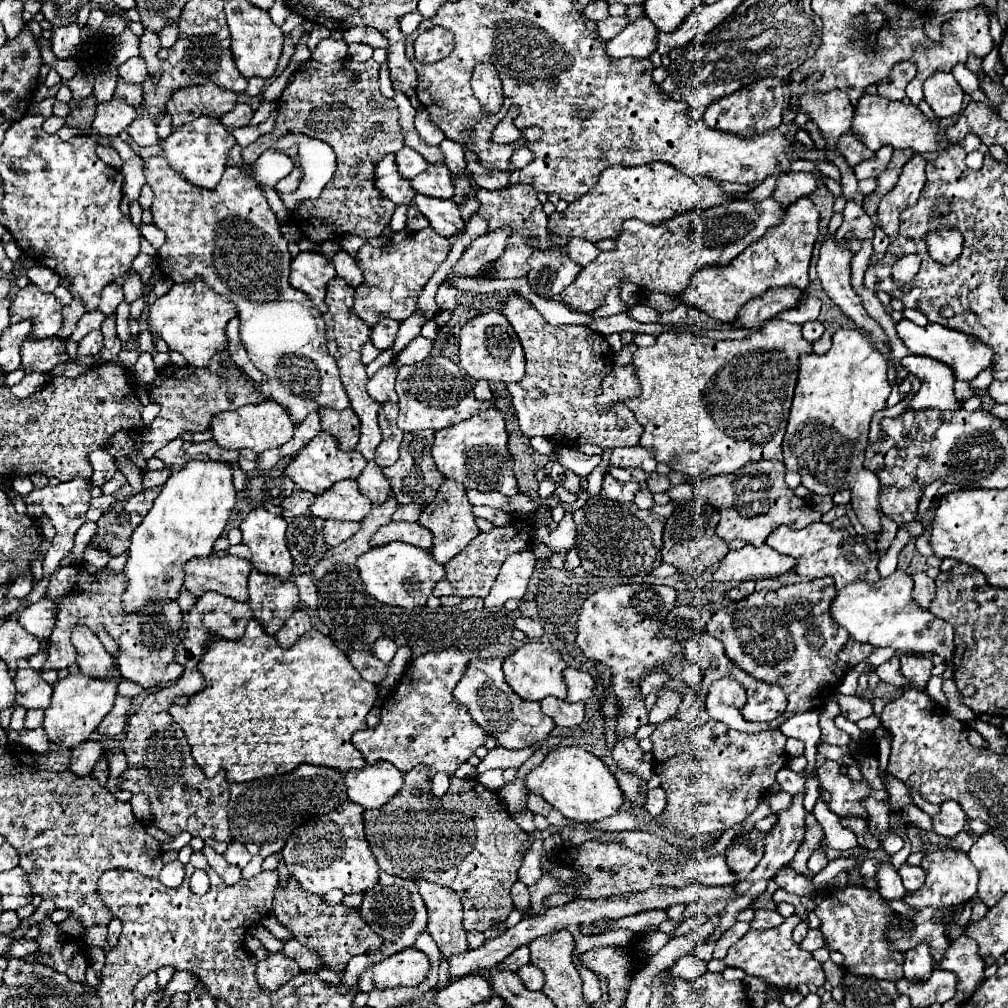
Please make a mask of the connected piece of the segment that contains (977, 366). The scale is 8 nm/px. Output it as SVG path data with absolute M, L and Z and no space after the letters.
M901 319L899 325L897 325L897 333L899 333L899 339L907 345L907 349L913 355L925 355L925 357L947 363L949 367L953 367L959 381L975 379L983 369L991 367L991 363L993 363L991 347L985 345L981 339L977 339L973 335L967 335L963 331L955 331L955 329L937 325L937 323L927 323L925 327L919 327L919 325L915 325L907 319Z

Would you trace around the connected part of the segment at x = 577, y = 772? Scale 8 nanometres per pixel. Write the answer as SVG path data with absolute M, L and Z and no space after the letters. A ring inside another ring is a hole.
M581 747L553 749L551 753L547 753L543 763L527 775L525 781L527 781L529 791L535 791L537 795L541 795L567 819L575 819L581 823L605 819L617 813L625 801L623 791L619 789L609 767L599 757L595 757L593 753Z

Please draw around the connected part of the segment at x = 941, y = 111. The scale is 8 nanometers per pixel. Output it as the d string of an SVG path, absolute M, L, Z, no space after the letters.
M937 71L933 73L925 85L925 101L931 105L937 117L953 117L961 111L961 101L963 101L963 89L955 81L951 73Z

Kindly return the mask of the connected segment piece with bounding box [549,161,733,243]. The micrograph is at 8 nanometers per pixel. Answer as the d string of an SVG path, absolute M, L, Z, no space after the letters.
M653 161L639 167L615 165L605 169L597 185L575 203L569 203L563 213L549 215L549 223L555 237L559 237L559 243L567 243L571 237L581 237L595 243L599 239L615 239L623 219L635 217L645 223L661 223L681 211L709 209L731 199L733 197L723 191L719 181L711 177L689 177L663 161Z

